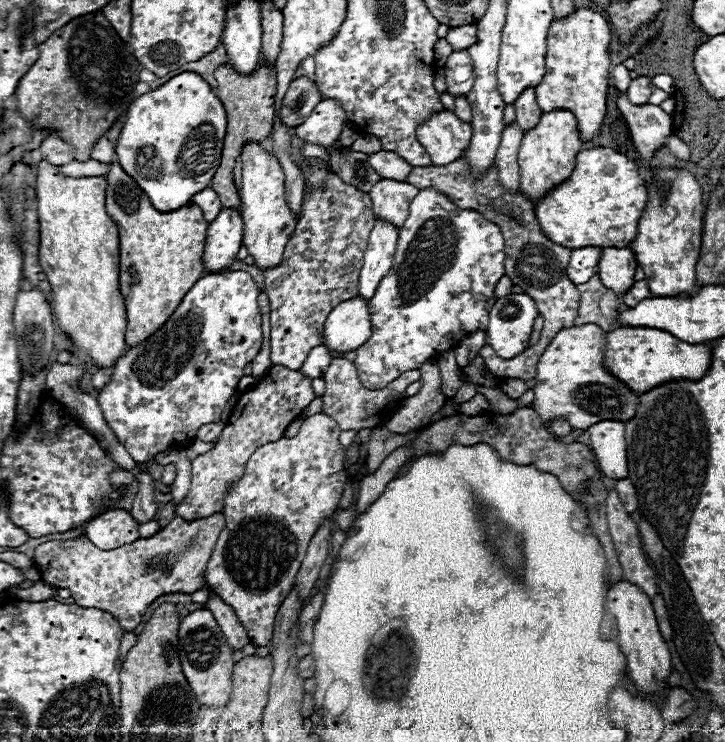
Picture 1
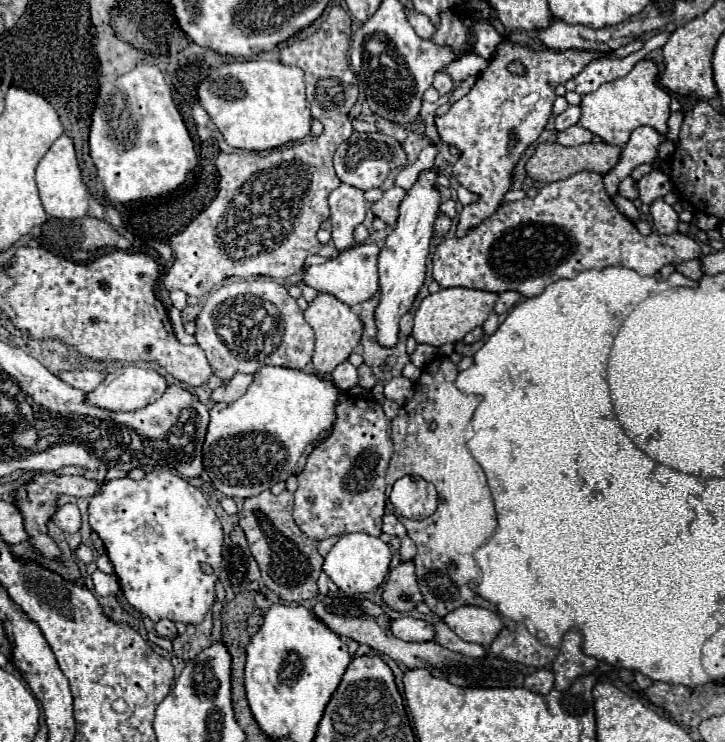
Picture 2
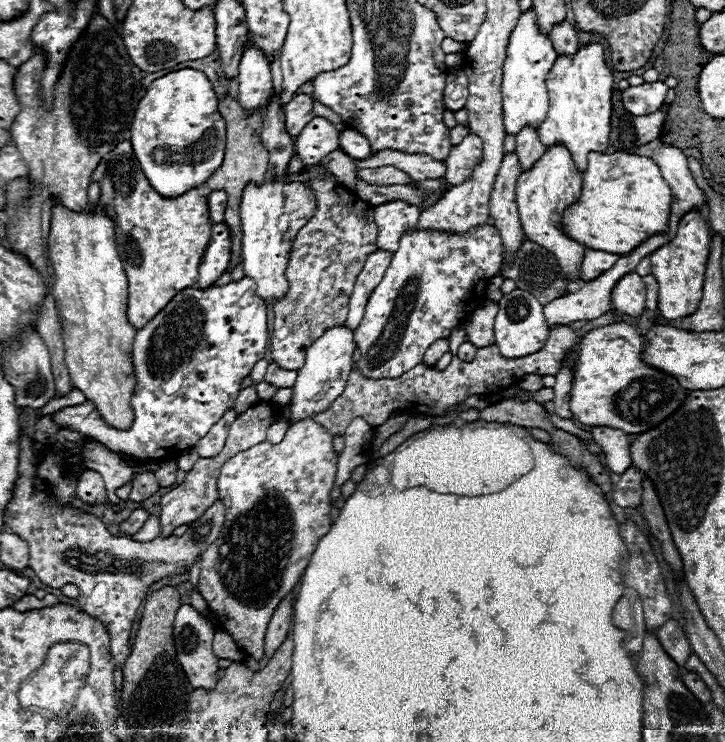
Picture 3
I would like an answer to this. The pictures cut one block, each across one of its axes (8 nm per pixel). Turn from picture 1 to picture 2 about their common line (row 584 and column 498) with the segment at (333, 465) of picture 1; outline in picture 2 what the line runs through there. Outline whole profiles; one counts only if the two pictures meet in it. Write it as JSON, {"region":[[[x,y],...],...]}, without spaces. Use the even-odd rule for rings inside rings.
{"region":[[[576,172],[572,176],[568,176],[566,180],[560,180],[560,182],[552,182],[552,184],[546,184],[544,188],[538,190],[538,194],[534,198],[522,198],[522,200],[516,200],[516,202],[508,202],[508,204],[502,204],[488,220],[484,220],[480,226],[472,228],[464,238],[446,238],[442,240],[442,244],[436,248],[434,256],[432,256],[432,266],[434,266],[434,280],[442,286],[442,288],[452,288],[452,286],[464,286],[464,288],[476,288],[476,290],[488,290],[488,292],[506,292],[506,290],[518,290],[522,296],[526,298],[532,298],[532,296],[538,296],[540,292],[544,292],[544,288],[552,282],[556,282],[558,278],[572,278],[576,276],[578,272],[582,270],[600,270],[600,268],[606,268],[606,266],[624,266],[624,268],[632,268],[636,270],[640,276],[654,276],[664,264],[680,264],[684,260],[692,260],[692,258],[700,258],[700,246],[686,234],[670,234],[670,236],[660,236],[656,232],[652,232],[650,236],[642,236],[636,226],[624,216],[620,214],[620,210],[616,208],[616,204],[612,202],[612,198],[606,194],[604,190],[604,182],[602,182],[602,176],[596,174],[596,172]]]}

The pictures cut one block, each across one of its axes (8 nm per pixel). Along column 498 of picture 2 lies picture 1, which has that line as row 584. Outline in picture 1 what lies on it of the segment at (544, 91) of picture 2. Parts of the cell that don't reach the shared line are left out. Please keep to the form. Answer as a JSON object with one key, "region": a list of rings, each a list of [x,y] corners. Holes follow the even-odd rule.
{"region":[[[220,512],[194,522],[174,518],[154,536],[138,538],[136,542],[114,550],[100,550],[88,540],[88,536],[48,540],[34,550],[32,558],[44,584],[56,590],[70,588],[78,606],[110,612],[124,632],[132,632],[142,622],[146,608],[158,596],[170,592],[192,594],[206,586],[206,564],[224,524],[226,522]]]}

